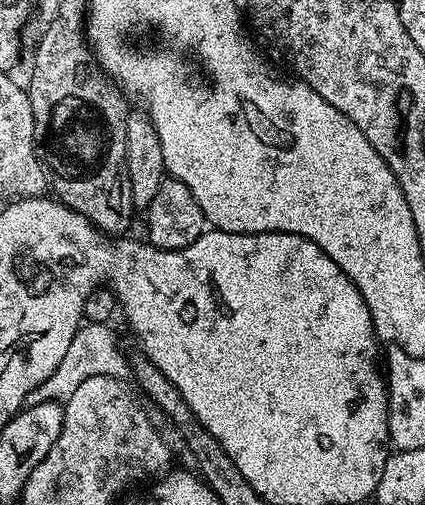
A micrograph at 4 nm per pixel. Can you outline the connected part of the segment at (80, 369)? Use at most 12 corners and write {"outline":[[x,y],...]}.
{"outline":[[82,324],[61,363],[26,396],[65,403],[86,379],[125,381],[131,365],[108,324]]}

